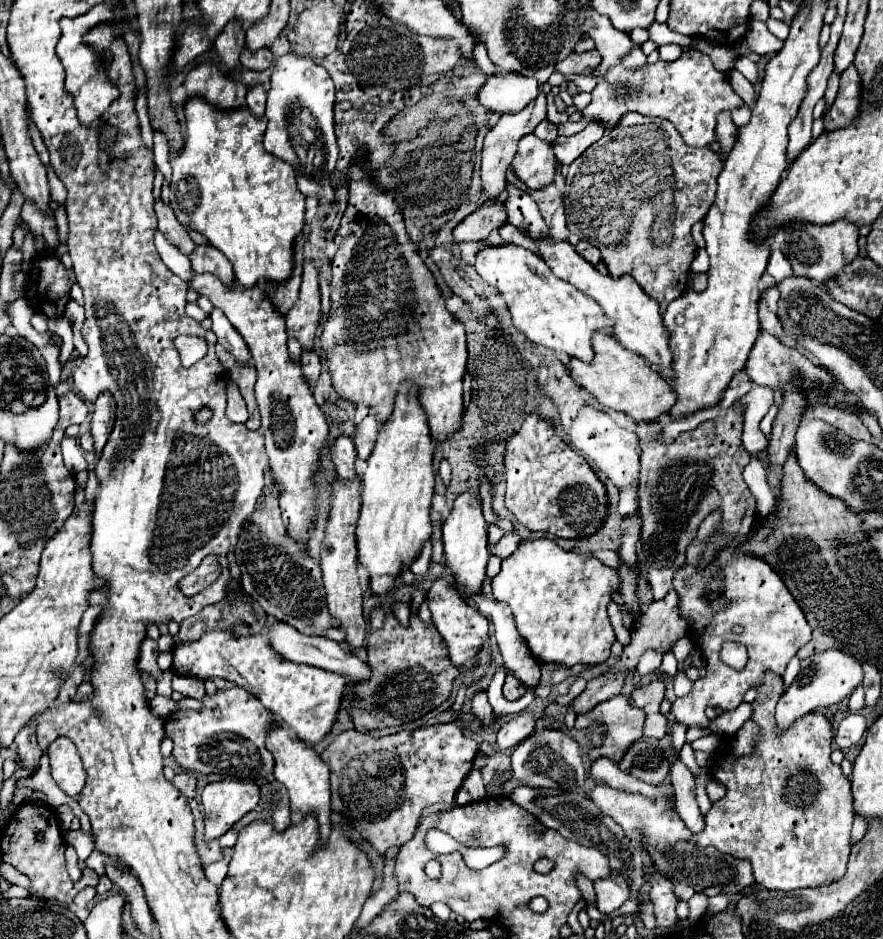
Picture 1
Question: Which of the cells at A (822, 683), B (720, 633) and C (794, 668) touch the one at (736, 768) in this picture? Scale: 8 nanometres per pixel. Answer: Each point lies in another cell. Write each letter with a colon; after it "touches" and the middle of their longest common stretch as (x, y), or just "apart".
A: touches (793, 723)
B: touches (766, 674)
C: touches (783, 682)

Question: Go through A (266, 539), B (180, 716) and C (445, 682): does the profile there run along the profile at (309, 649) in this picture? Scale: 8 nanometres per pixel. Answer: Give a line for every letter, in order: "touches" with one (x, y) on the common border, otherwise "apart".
A: touches (296, 628)
B: apart
C: touches (366, 678)

